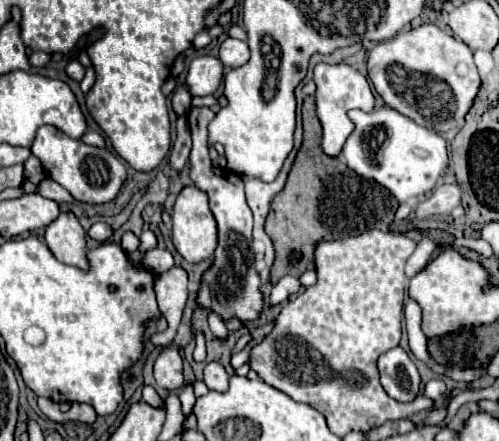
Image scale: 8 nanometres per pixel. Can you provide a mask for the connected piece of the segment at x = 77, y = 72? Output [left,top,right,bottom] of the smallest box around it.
[65,60,85,82]

